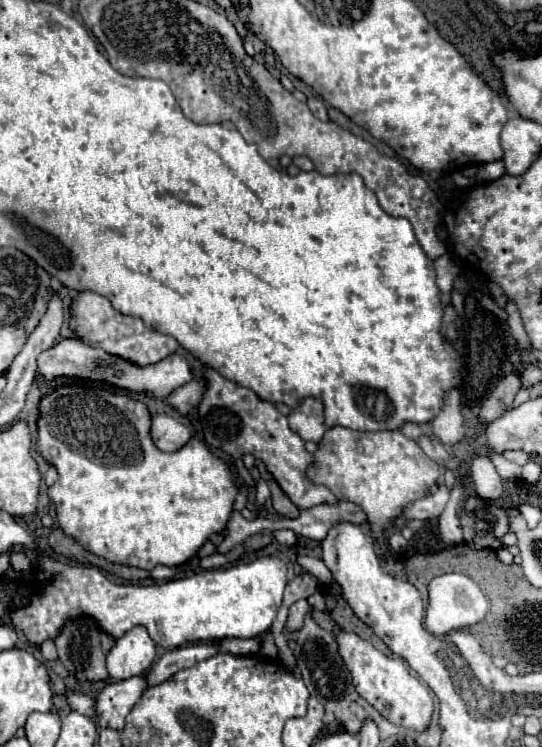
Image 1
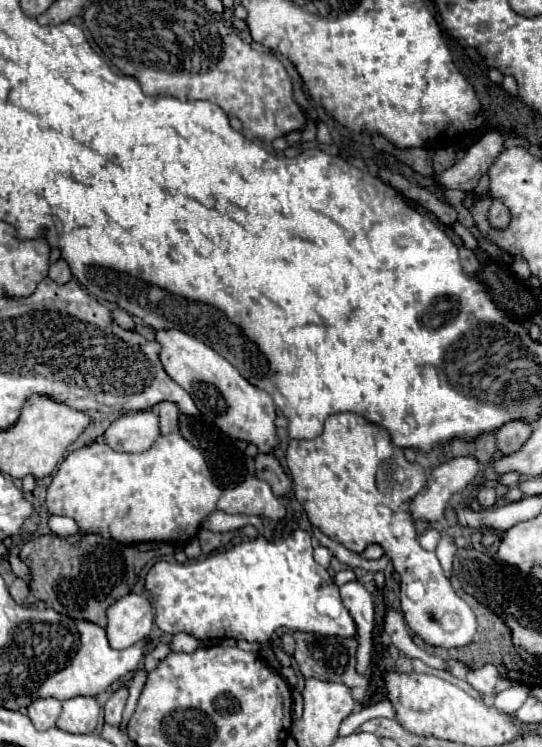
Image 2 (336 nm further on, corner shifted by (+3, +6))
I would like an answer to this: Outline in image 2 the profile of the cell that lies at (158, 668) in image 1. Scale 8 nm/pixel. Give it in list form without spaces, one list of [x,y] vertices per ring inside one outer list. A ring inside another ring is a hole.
[[[119,688],[119,690],[107,700],[107,704],[103,706],[103,716],[105,716],[105,722],[107,722],[107,724],[111,724],[111,726],[119,726],[119,724],[121,724],[121,714],[123,714],[127,696],[129,696],[129,690],[127,690],[127,688]]]

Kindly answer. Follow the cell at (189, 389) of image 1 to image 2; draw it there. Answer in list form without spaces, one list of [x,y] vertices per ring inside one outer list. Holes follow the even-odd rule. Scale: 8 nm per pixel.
[[[161,402],[161,404],[157,404],[155,410],[159,412],[159,430],[161,430],[163,436],[177,430],[179,410],[177,410],[177,406],[173,402]]]

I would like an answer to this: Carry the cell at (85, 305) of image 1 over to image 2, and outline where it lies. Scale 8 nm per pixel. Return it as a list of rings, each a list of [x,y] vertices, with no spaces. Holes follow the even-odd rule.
[[[115,308],[115,310],[113,310],[113,320],[115,320],[119,326],[127,328],[127,330],[133,330],[133,328],[135,328],[133,318],[131,318],[125,310],[121,310],[121,308]]]

